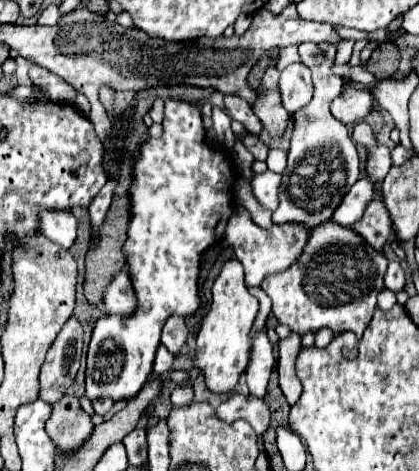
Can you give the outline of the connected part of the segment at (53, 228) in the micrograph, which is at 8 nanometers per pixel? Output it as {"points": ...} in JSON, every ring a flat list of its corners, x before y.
{"points":[[40,210,42,234,48,240,54,240,62,248,70,248,76,240,76,218,70,212]]}

